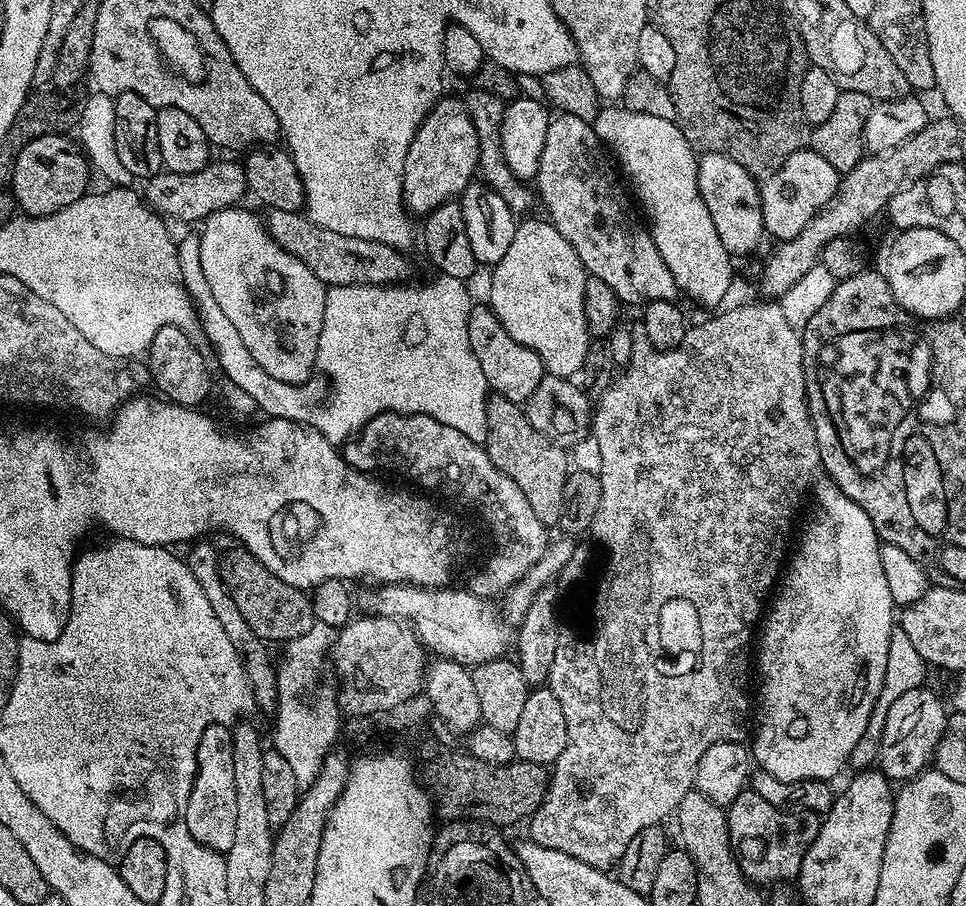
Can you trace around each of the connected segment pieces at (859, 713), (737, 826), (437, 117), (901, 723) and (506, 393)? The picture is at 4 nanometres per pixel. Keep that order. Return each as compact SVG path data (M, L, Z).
M835 486L828 488L817 487L816 509L812 512L812 517L808 520L808 525L804 528L804 533L800 536L800 545L791 553L786 567L778 581L778 587L771 597L766 608L766 619L758 632L758 644L760 640L760 653L754 656L754 672L760 675L760 713L755 713L754 735L751 737L750 752L755 763L761 769L774 778L783 780L827 780L835 781L835 776L840 771L845 771L850 754L854 750L854 745L858 743L858 738L866 734L866 722L870 722L870 714L878 702L878 694L882 690L882 682L886 678L886 654L890 654L890 634L894 627L894 605L890 598L890 586L886 583L886 573L882 571L882 554L880 553L881 538L876 533L874 522L842 490Z
M745 790L734 798L734 802L727 805L728 833L730 834L730 846L736 851L736 858L740 861L740 868L749 880L757 885L772 884L775 880L792 880L799 877L802 870L802 858L806 858L806 850L814 842L814 838L820 829L821 817L815 812L802 812L799 808L779 808L770 806L770 802L758 798L750 790Z
M441 95L436 104L428 111L426 118L418 126L414 138L410 142L410 150L406 150L406 166L404 167L404 205L411 213L427 214L438 206L455 201L466 186L473 183L478 172L478 130L474 130L474 122L468 113L468 107L458 95Z
M928 686L899 696L886 714L886 726L882 726L882 740L876 755L878 771L893 782L907 782L920 775L933 763L938 742L948 727L948 718L943 702Z
M473 303L469 310L470 350L474 350L474 358L478 358L478 366L482 366L482 374L486 374L489 389L502 398L510 398L510 402L523 405L538 390L538 382L545 376L544 363L534 350L522 346L522 342L514 342L510 334L498 322L487 303Z

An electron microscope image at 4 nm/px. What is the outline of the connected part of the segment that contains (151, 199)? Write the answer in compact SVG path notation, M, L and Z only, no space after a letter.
M213 159L201 172L189 176L179 177L175 174L153 176L146 184L148 188L146 203L149 208L165 217L173 216L176 220L203 222L208 219L211 212L223 208L235 208L241 203L240 184L242 188L242 168L237 161L235 164L232 160Z

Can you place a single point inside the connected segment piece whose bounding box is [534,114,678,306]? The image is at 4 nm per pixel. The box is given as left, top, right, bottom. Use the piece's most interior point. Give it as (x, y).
(585, 202)

